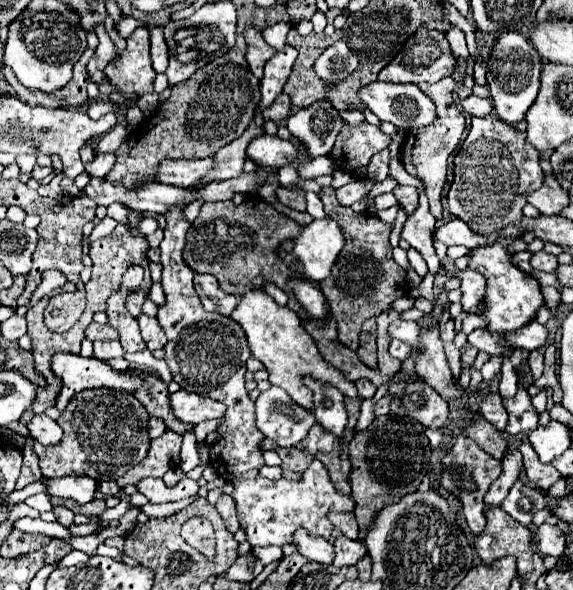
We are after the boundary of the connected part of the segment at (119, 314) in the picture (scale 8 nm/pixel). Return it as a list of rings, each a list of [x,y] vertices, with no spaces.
[[[129,269],[123,275],[121,289],[115,291],[107,299],[107,317],[109,317],[109,325],[119,331],[119,335],[121,335],[119,341],[127,353],[145,351],[147,347],[145,347],[145,341],[139,333],[138,321],[127,313],[127,305],[125,305],[127,297],[129,297]]]

